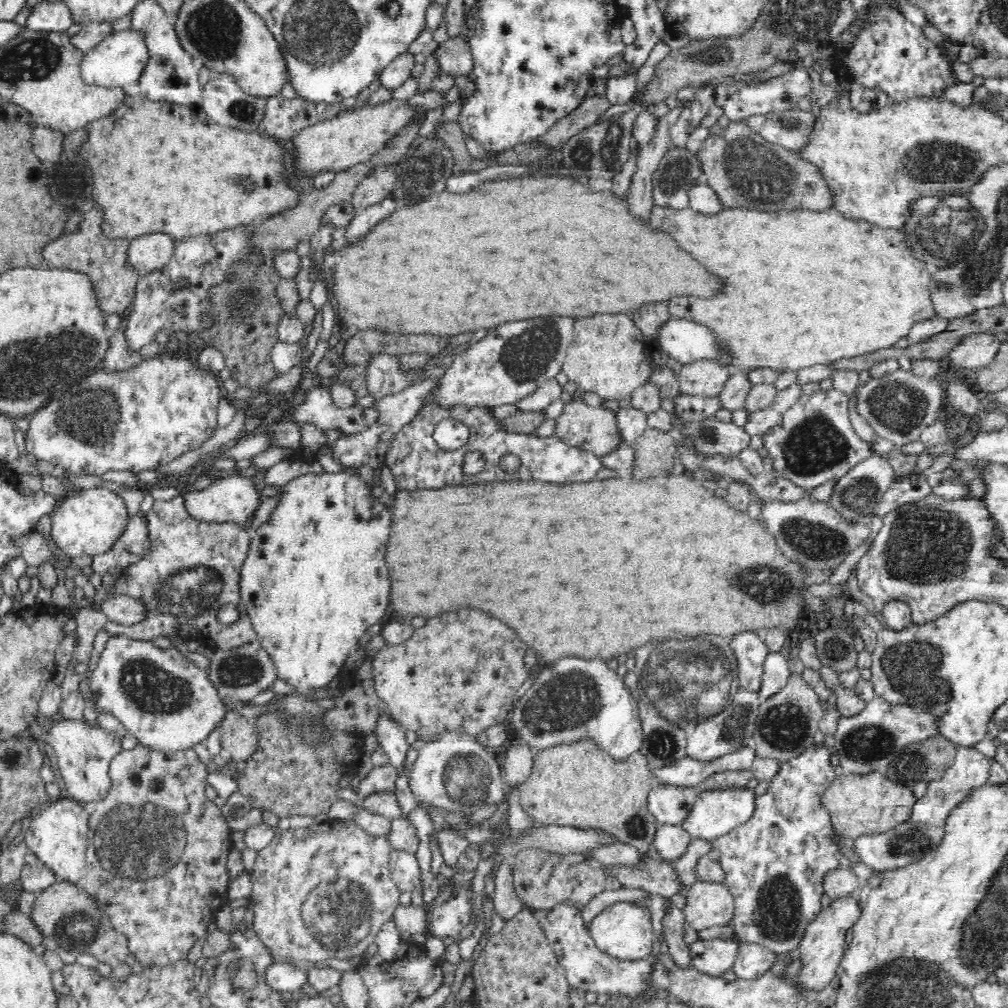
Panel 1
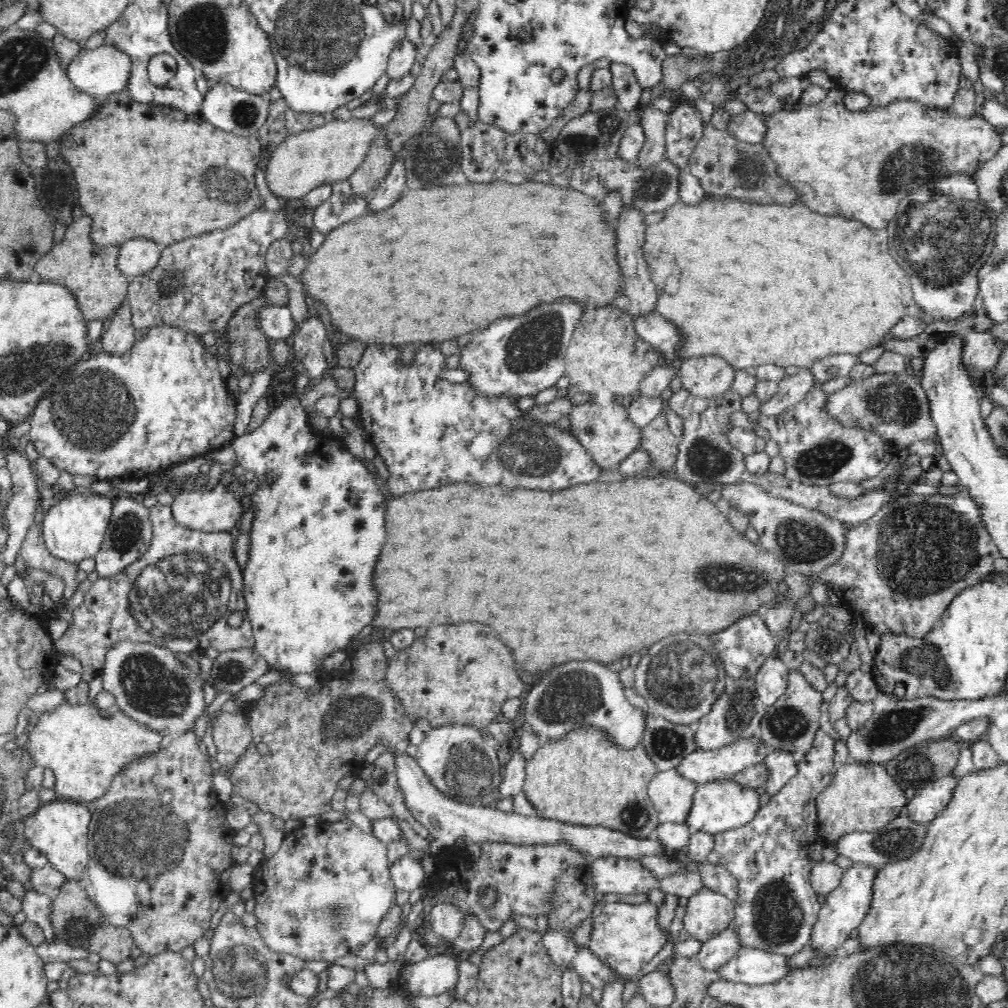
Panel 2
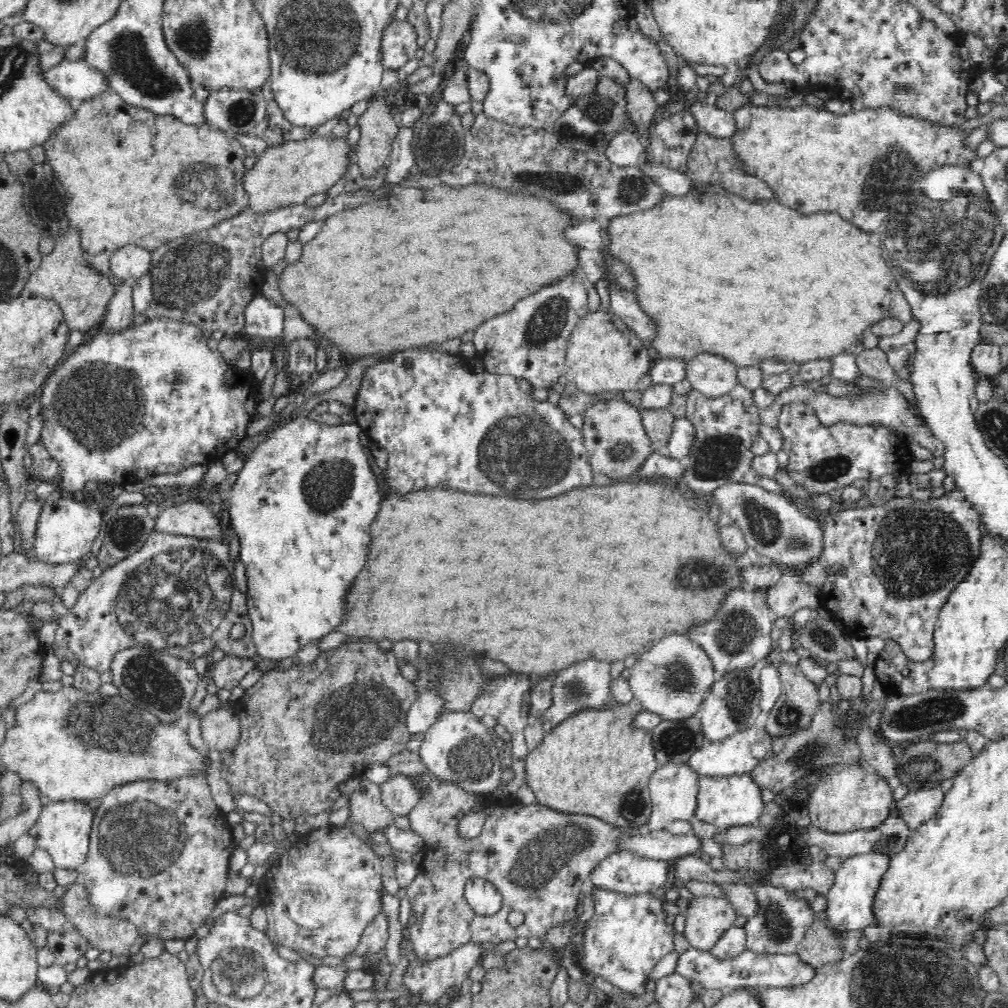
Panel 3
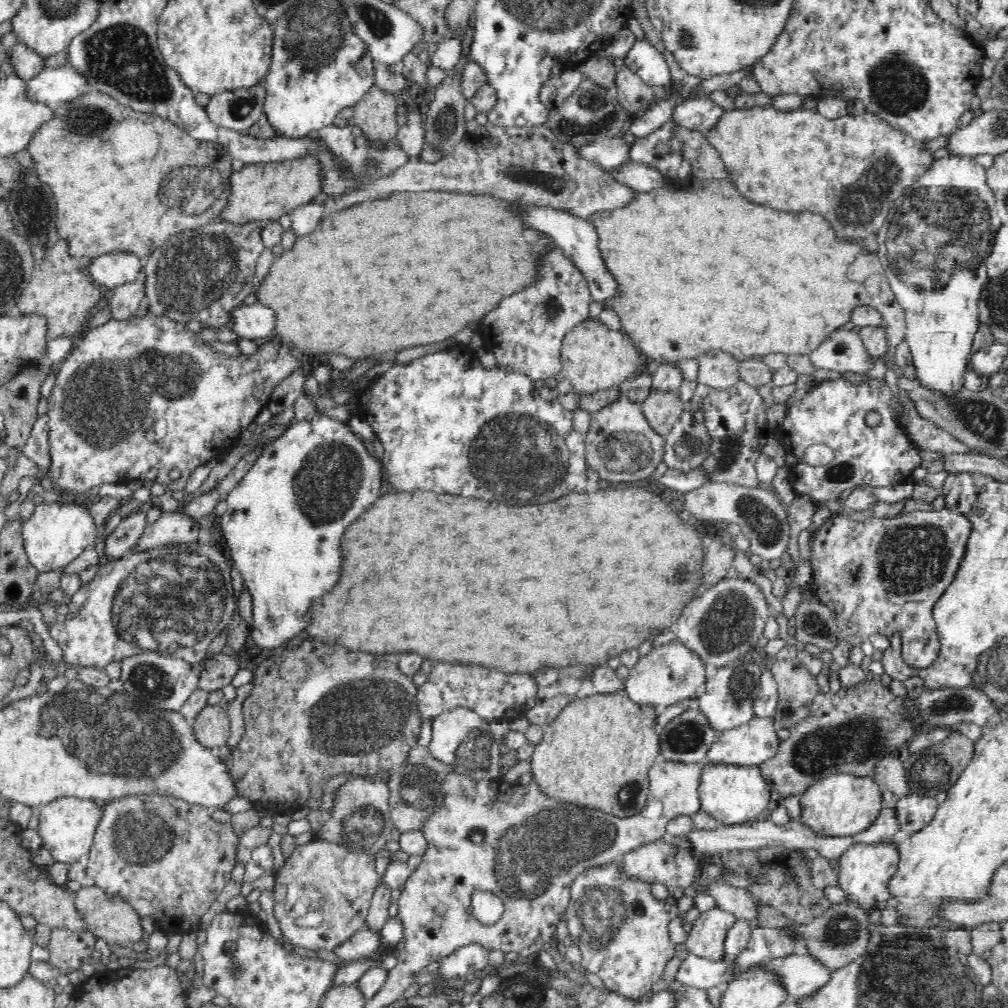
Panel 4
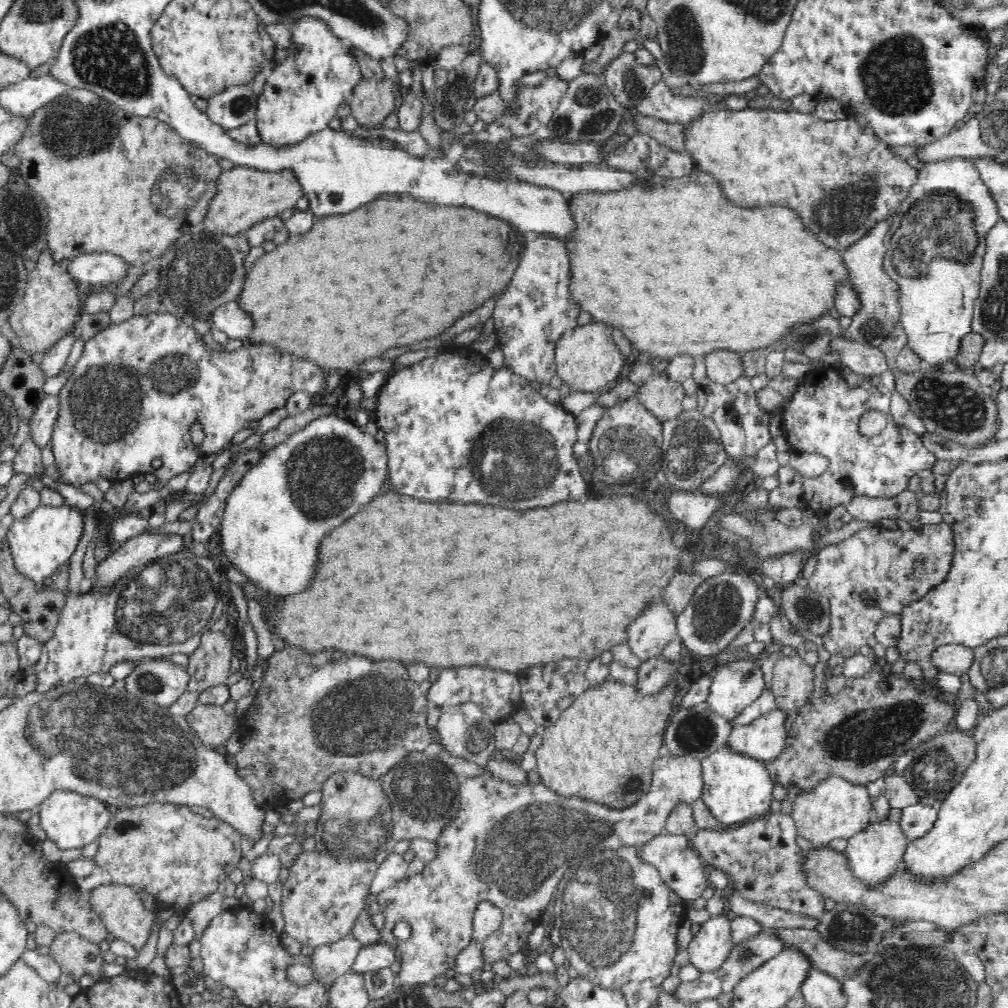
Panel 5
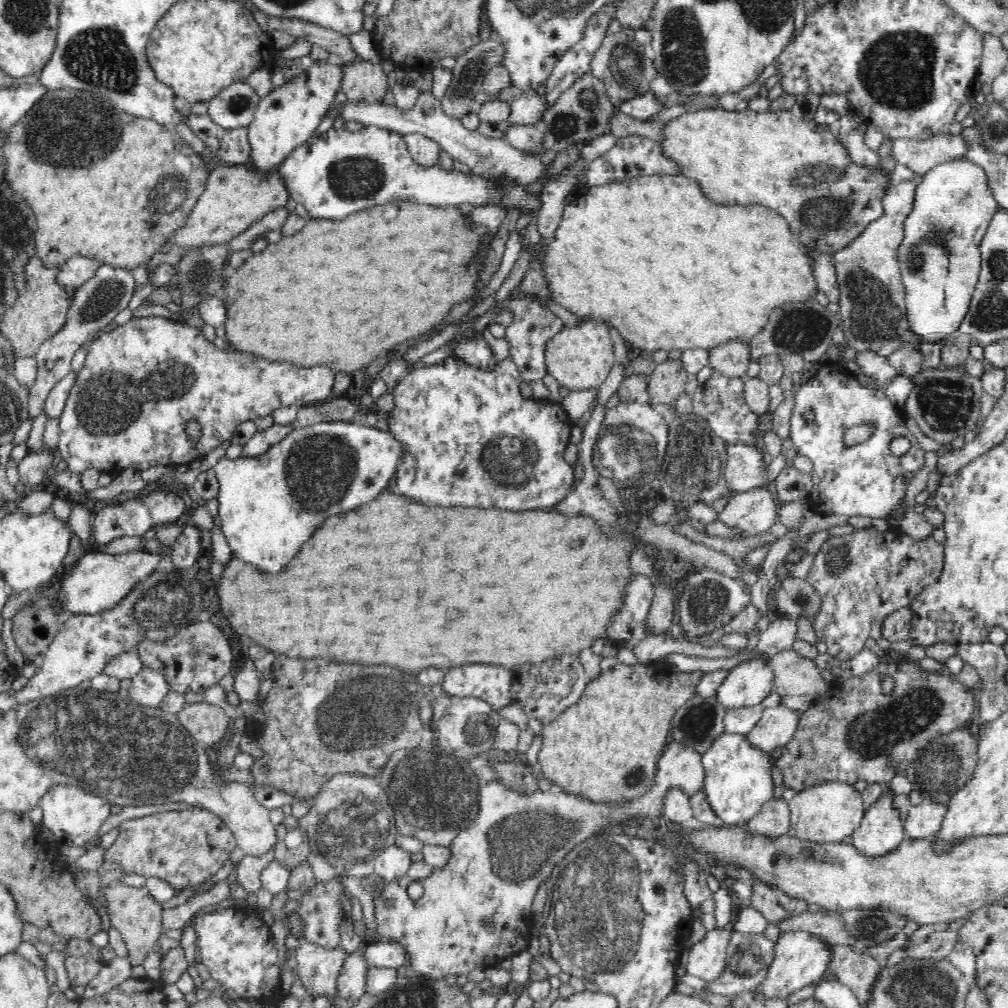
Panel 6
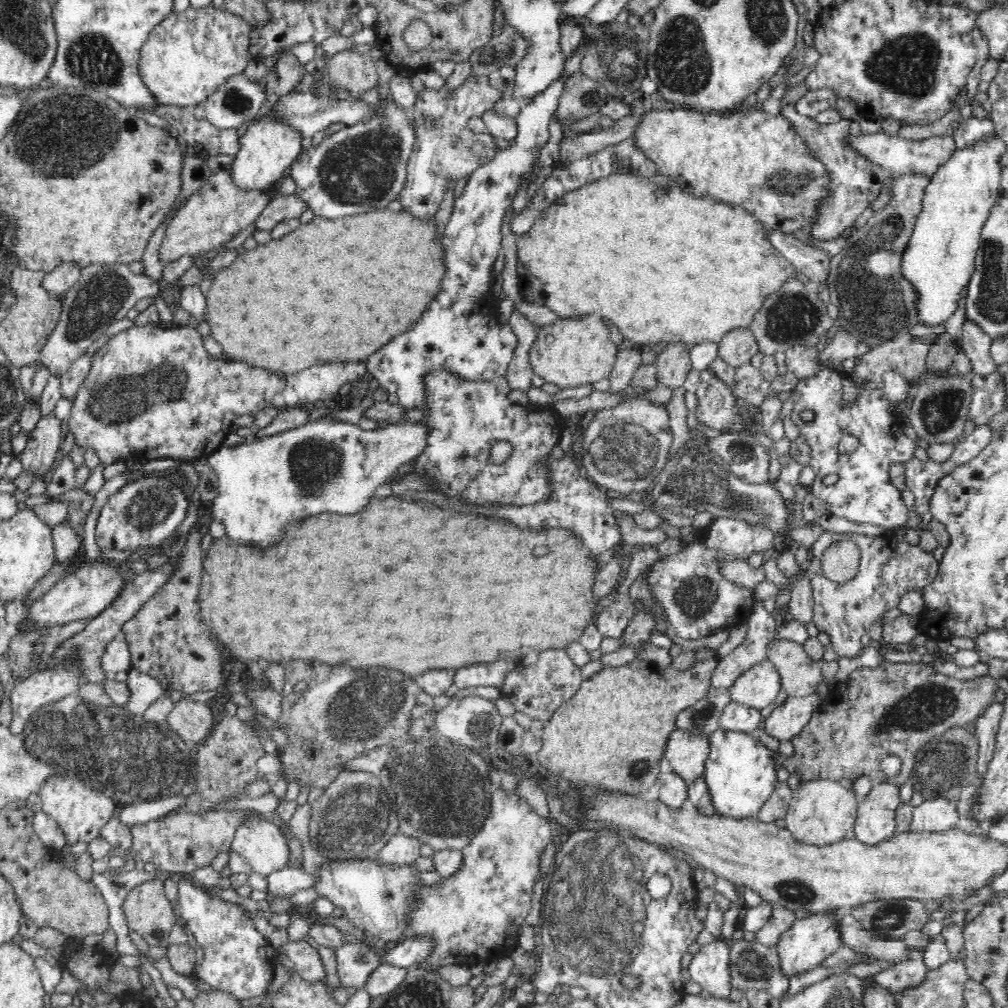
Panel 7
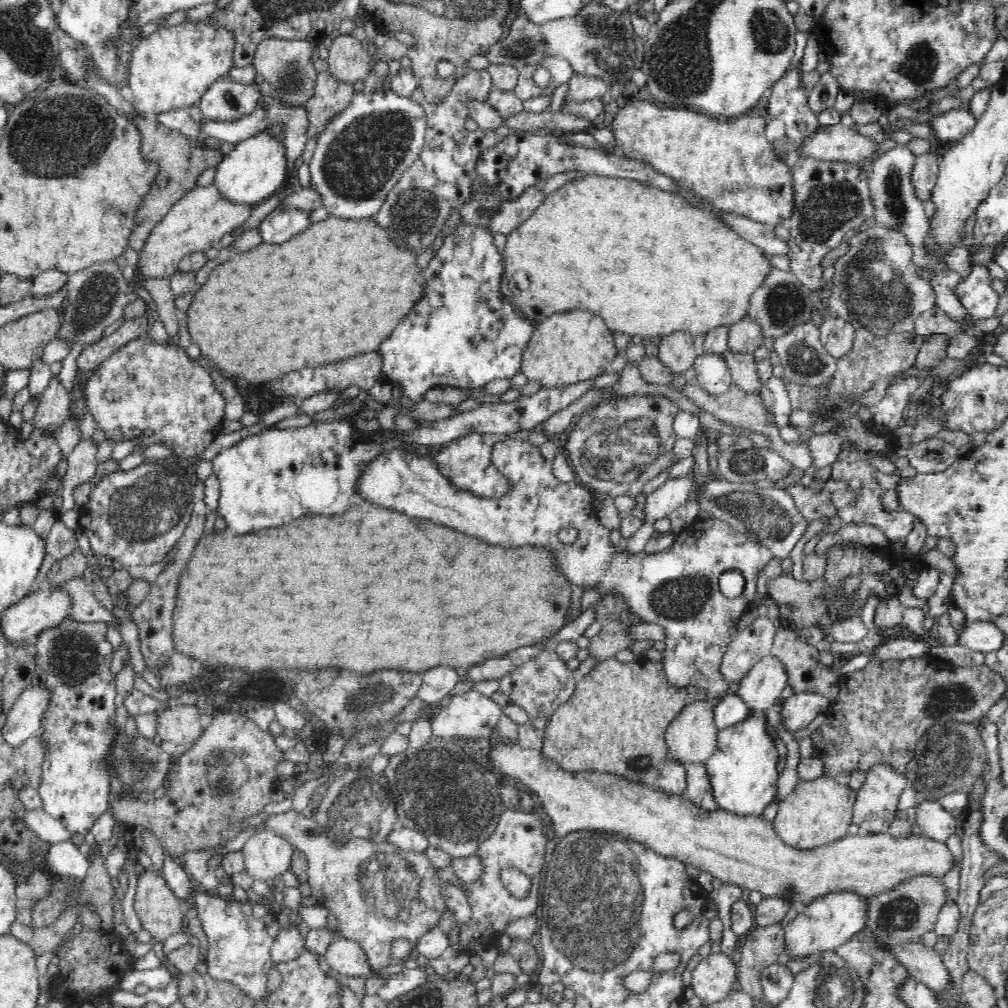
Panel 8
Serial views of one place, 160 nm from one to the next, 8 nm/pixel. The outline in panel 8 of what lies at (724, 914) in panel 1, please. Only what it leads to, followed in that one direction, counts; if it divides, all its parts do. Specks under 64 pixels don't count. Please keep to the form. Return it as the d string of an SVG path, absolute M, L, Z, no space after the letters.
M726 952L710 953L702 957L692 970L691 988L702 1004L725 999L737 981L734 957Z

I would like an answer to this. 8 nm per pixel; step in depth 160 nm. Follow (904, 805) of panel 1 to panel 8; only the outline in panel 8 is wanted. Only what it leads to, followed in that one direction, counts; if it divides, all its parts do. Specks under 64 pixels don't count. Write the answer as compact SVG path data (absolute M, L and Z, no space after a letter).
M829 777L799 781L786 801L778 804L777 815L773 820L774 829L790 846L801 849L823 847L849 835L855 798L854 789Z

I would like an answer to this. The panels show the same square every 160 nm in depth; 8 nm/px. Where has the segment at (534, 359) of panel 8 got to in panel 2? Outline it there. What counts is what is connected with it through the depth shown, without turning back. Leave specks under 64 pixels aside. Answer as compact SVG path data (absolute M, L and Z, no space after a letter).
M616 306L588 310L580 318L567 346L564 376L573 391L596 395L599 389L604 388L619 400L638 390L640 381L663 364L662 360L658 350L638 335L633 316L628 316Z

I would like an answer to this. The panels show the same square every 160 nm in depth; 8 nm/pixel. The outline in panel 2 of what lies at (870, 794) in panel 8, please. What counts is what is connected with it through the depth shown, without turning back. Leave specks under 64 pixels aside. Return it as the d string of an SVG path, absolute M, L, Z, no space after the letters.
M853 863L850 869L845 870L840 884L835 891L826 895L824 905L821 906L820 913L814 923L811 932L811 950L817 955L826 956L822 965L832 964L836 956L843 953L842 944L848 940L852 930L856 930L866 914L869 912L871 904L871 884L873 876L876 874L874 868L869 868L861 863Z

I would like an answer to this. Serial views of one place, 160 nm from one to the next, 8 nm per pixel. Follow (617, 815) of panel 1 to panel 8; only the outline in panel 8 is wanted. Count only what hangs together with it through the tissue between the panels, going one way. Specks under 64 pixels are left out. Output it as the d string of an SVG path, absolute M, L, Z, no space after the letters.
M610 657L578 682L573 696L548 719L542 756L570 775L604 772L653 787L668 760L665 732L670 722L698 700L709 700L707 690L674 686L661 662L622 664Z

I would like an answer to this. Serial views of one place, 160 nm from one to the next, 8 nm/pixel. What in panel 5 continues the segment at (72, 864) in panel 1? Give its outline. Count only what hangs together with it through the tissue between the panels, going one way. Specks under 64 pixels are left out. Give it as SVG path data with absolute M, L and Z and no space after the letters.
M54 791L42 804L39 804L40 826L46 832L48 840L52 840L60 850L84 848L92 844L102 834L110 820L108 806L97 798L80 795L76 792Z

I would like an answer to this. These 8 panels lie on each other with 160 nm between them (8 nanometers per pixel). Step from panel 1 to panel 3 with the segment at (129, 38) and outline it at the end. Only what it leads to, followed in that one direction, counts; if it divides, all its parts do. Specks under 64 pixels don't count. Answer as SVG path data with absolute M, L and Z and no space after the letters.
M86 56L84 58L78 58L78 60L64 59L58 66L50 67L45 71L44 77L46 77L48 83L52 83L52 87L54 87L60 95L66 97L66 99L73 103L94 98L94 96L100 95L111 88L108 75L106 75L102 69L96 69L96 67L86 59Z

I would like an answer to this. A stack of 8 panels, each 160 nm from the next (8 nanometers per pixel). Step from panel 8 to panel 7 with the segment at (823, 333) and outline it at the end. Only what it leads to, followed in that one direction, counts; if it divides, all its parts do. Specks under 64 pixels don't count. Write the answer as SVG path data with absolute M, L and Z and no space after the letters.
M838 330L826 343L824 350L819 354L819 361L831 369L841 370L842 360L846 358L862 357L870 352L872 346L860 344L849 332Z

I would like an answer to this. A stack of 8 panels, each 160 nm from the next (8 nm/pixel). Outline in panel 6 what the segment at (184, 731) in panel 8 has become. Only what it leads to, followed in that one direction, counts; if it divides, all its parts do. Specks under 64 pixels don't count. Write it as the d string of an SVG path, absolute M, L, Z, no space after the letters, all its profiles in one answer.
M208 702L188 704L177 715L184 728L203 747L220 742L228 732L232 732L233 719L226 715L222 706Z

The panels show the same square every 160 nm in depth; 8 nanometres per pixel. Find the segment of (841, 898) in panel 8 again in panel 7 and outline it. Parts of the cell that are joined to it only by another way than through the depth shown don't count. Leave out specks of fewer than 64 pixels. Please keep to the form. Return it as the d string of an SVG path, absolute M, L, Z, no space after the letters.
M812 914L794 920L794 924L785 930L775 944L779 956L779 970L788 980L794 974L804 974L808 970L818 968L828 956L841 946L841 938L837 931L836 915Z

